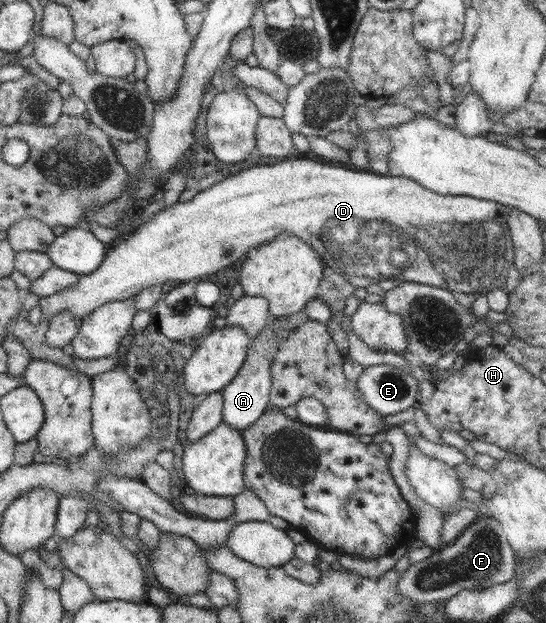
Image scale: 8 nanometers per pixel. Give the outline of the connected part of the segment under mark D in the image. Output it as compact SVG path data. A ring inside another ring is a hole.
M290 156L290 158L292 158L292 162L278 162L278 164L272 164L272 166L246 168L246 170L242 170L242 172L238 172L238 174L234 174L234 176L222 180L222 182L211 184L208 189L198 192L188 202L177 202L170 208L158 210L153 217L144 220L141 225L138 225L138 229L126 241L122 241L122 243L112 249L110 248L105 260L92 273L78 275L76 284L56 294L39 297L38 304L41 310L41 320L48 321L53 314L58 314L60 311L68 311L72 316L81 319L83 316L92 313L99 306L119 301L120 299L127 299L130 295L134 296L146 287L161 285L166 280L186 282L206 274L214 274L214 272L218 272L224 266L236 262L244 252L251 252L257 246L273 241L274 238L282 233L296 235L312 246L314 250L318 251L318 254L321 254L322 262L325 262L327 267L330 267L346 282L349 282L353 288L366 288L370 284L377 284L386 292L390 287L395 287L404 281L442 287L442 290L447 290L454 294L454 298L458 298L458 302L462 302L466 309L470 309L475 317L485 316L489 310L485 294L490 292L490 290L494 290L494 288L498 288L502 282L505 282L506 278L510 278L510 266L514 266L513 235L510 234L506 216L509 209L508 206L502 206L502 203L490 202L485 199L471 198L470 196L438 195L406 177L390 176L388 174L377 175L368 171L357 170L353 167L346 168L344 165L327 163L310 156L302 159L296 158L296 160L294 160L293 156Z

